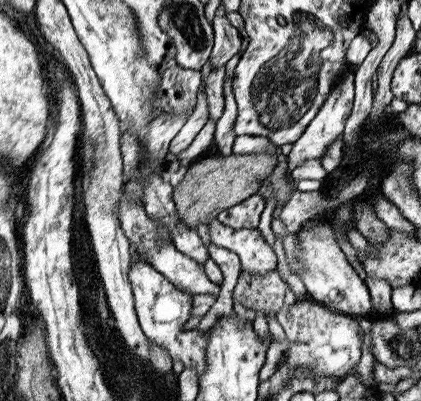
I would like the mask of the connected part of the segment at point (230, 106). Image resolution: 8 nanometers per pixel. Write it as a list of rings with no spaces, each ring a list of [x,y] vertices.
[[[231,69],[231,73],[227,73],[227,77],[223,81],[225,103],[223,103],[223,113],[217,119],[215,135],[213,135],[219,157],[233,153],[233,143],[235,143],[235,137],[237,137],[233,133],[233,127],[235,127],[235,121],[237,121],[237,103],[235,103],[233,91],[231,91],[231,79],[233,79],[233,69]]]

